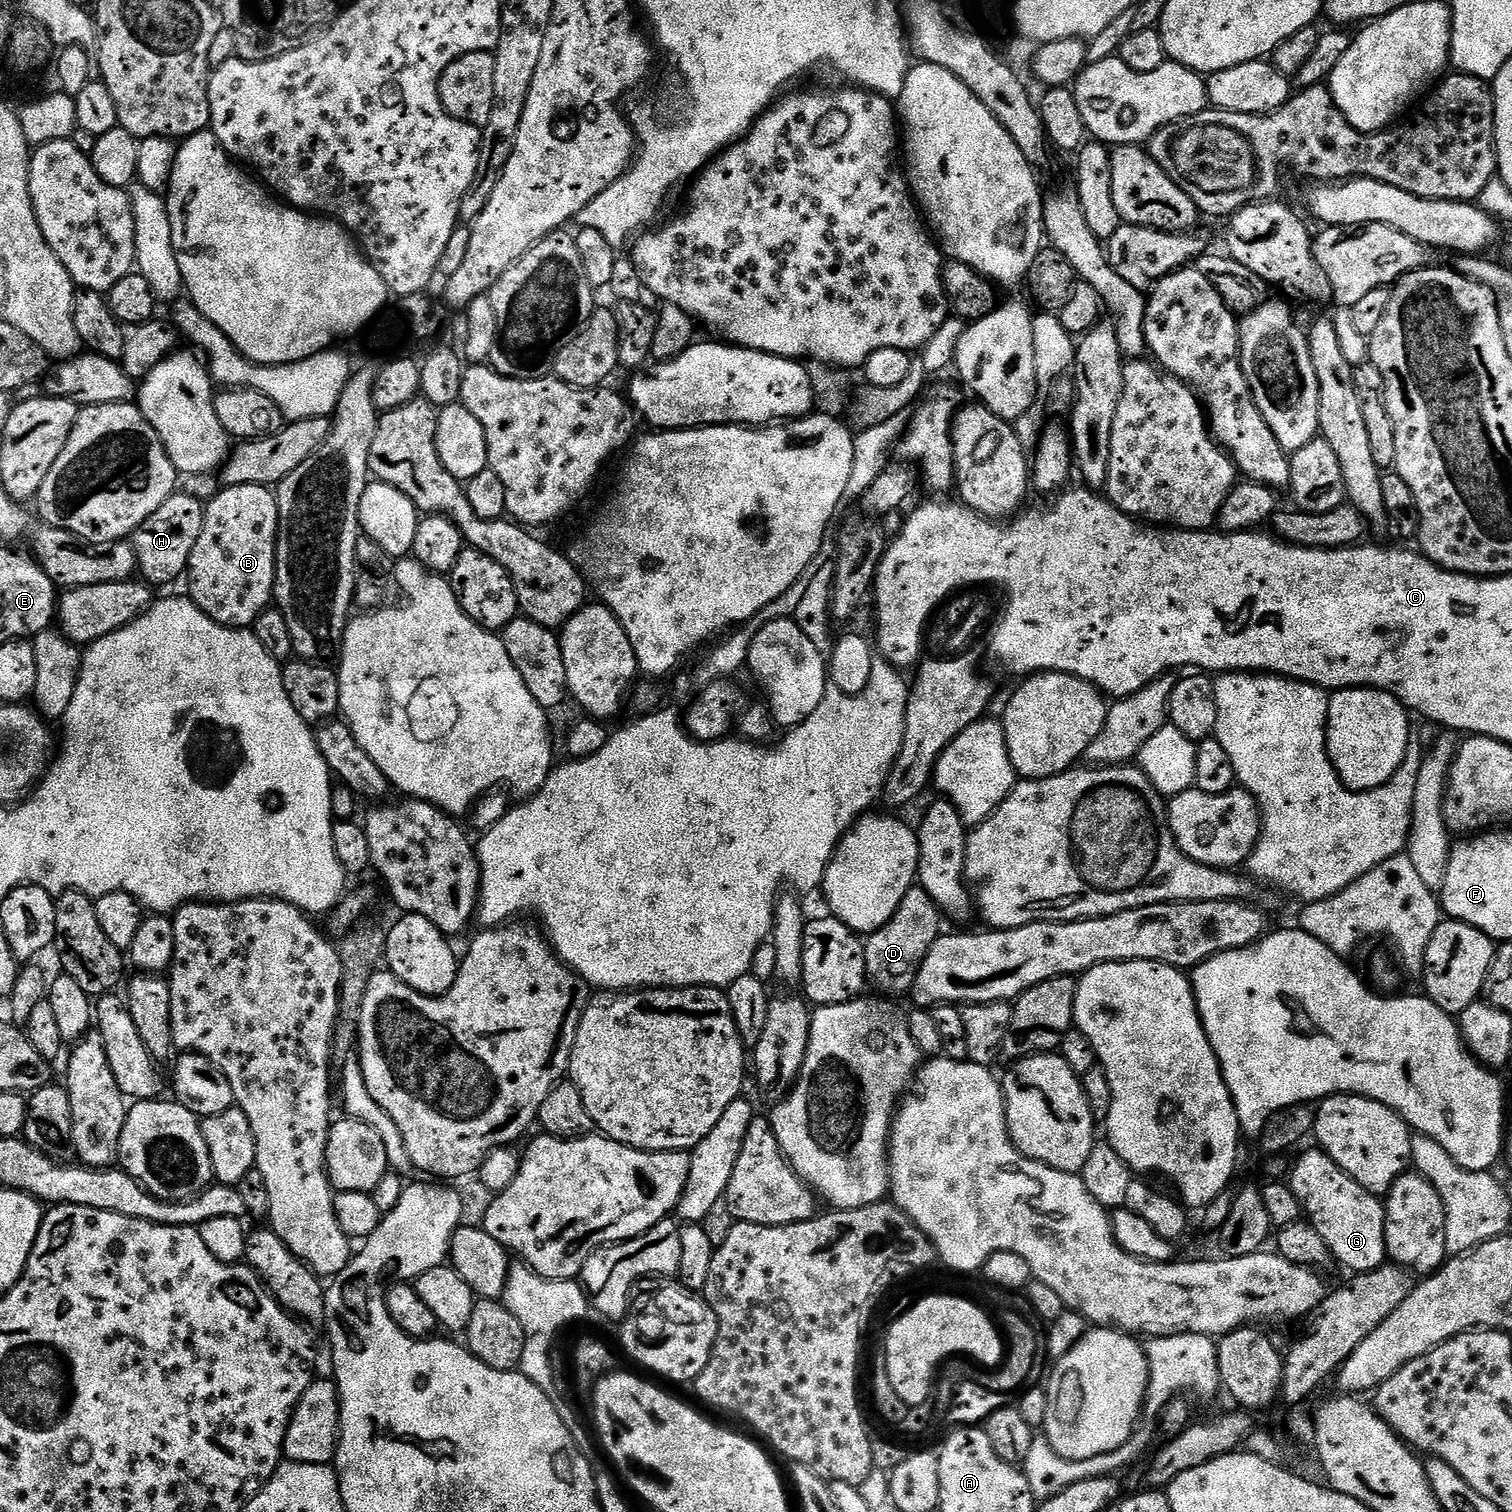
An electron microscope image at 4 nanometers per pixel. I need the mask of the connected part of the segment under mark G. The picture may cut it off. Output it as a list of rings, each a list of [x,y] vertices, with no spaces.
[[[1312,1146],[1309,1152],[1304,1152],[1296,1160],[1292,1168],[1290,1183],[1298,1202],[1304,1208],[1304,1216],[1308,1223],[1322,1234],[1322,1242],[1332,1252],[1332,1260],[1340,1263],[1342,1267],[1349,1268],[1349,1273],[1359,1274],[1372,1272],[1381,1268],[1388,1260],[1386,1250],[1386,1218],[1384,1217],[1384,1200],[1374,1195],[1370,1190],[1358,1186],[1350,1174],[1346,1174],[1336,1165],[1334,1158],[1330,1158],[1319,1147]]]

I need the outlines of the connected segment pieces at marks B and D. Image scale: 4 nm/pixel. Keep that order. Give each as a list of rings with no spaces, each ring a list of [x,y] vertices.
[[[224,486],[207,501],[202,534],[194,542],[188,563],[187,595],[222,627],[251,629],[273,603],[279,525],[278,502],[271,487]]]
[[[918,884],[913,885],[899,904],[898,910],[892,915],[890,922],[886,926],[880,927],[878,931],[871,933],[865,939],[864,953],[866,954],[869,981],[886,991],[883,992],[886,994],[892,994],[888,992],[907,993],[912,987],[915,971],[920,967],[921,961],[924,960],[924,956],[928,953],[929,946],[941,935],[940,920],[942,921],[942,913],[933,902],[933,899],[926,894],[924,888],[921,888]]]

